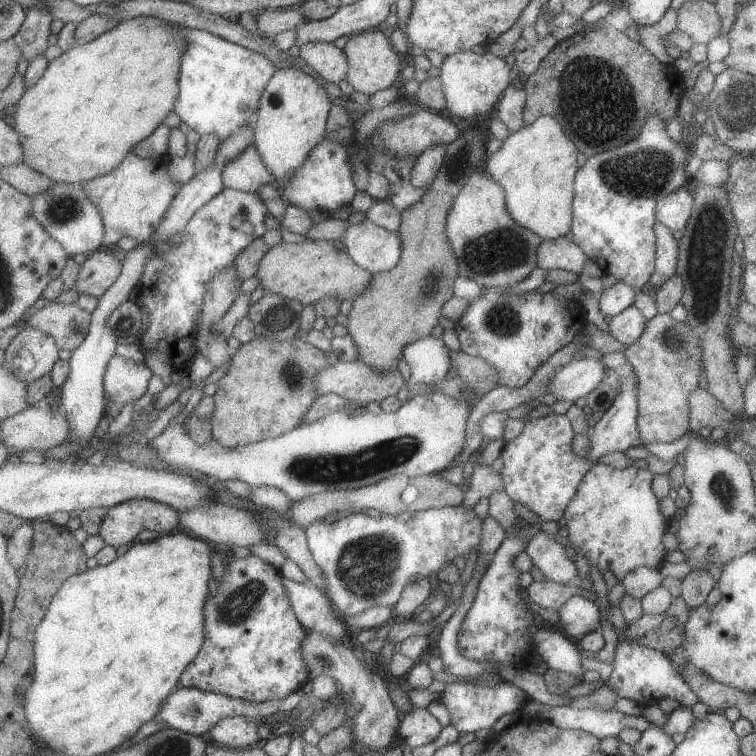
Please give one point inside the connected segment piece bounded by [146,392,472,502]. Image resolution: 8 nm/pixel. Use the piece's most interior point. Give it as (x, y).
(337, 452)

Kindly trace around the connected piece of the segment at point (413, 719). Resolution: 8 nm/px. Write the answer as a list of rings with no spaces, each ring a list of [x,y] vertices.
[[[412,708],[401,717],[397,732],[410,747],[421,747],[437,738],[441,725],[426,708]]]

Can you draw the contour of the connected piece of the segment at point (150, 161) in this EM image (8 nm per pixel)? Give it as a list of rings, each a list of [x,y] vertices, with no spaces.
[[[179,128],[169,129],[167,154],[159,158],[137,158],[135,153],[127,153],[121,162],[110,170],[104,177],[93,177],[87,182],[81,182],[81,190],[89,198],[89,202],[97,208],[103,224],[101,247],[113,248],[123,236],[131,236],[136,243],[151,238],[157,230],[161,218],[169,208],[173,196],[180,186],[167,174],[167,164],[171,156],[185,155],[186,136]]]

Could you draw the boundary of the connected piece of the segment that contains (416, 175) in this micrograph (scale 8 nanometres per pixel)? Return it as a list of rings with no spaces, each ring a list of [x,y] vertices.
[[[435,144],[423,150],[411,168],[409,182],[413,188],[427,188],[435,178],[445,156],[445,144]]]

